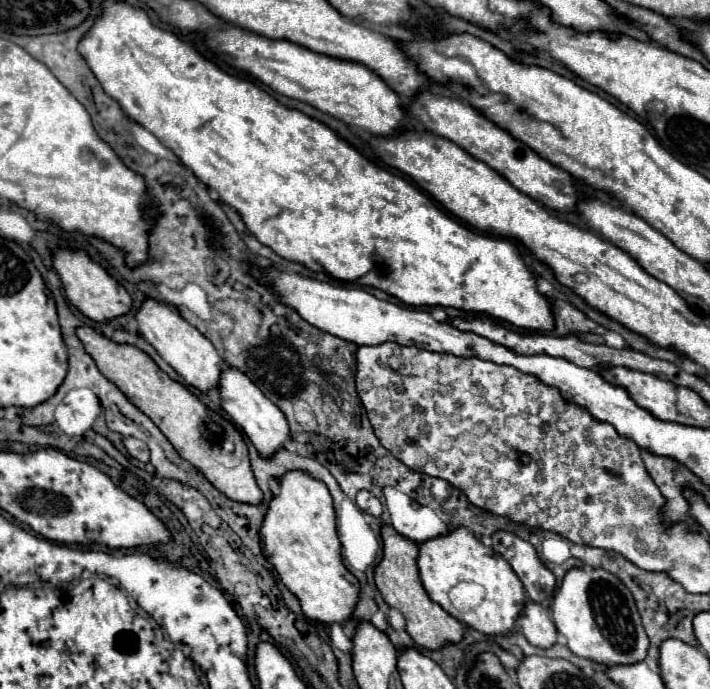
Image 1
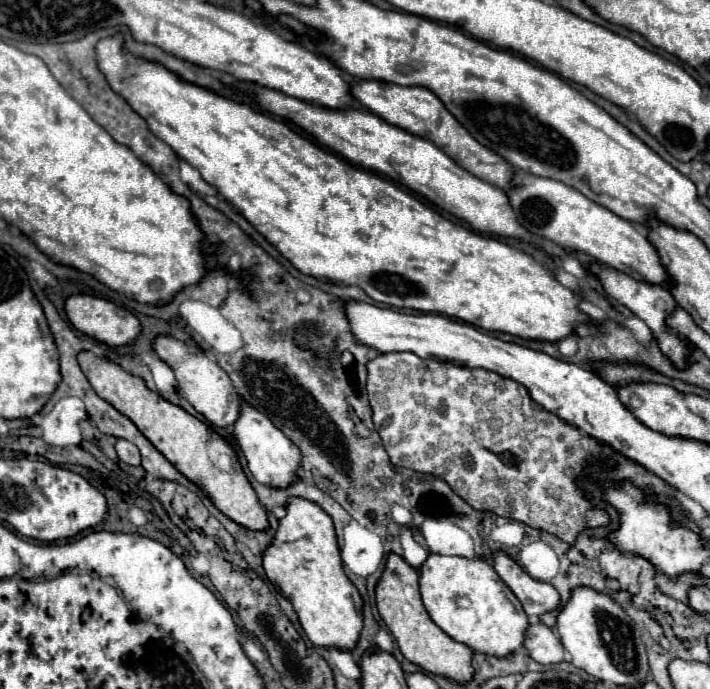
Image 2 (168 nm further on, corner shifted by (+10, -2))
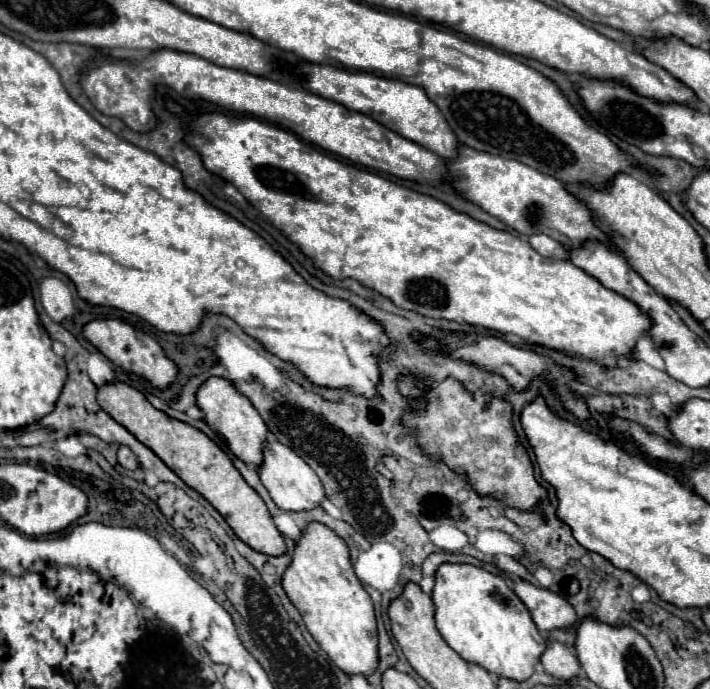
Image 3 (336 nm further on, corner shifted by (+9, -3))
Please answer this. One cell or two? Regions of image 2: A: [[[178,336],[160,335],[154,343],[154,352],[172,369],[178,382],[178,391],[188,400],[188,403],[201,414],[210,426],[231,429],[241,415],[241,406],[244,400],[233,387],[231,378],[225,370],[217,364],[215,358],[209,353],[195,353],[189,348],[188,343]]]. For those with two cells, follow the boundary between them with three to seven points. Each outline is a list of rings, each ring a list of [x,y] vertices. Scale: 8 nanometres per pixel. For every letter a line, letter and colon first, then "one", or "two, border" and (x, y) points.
A: one

